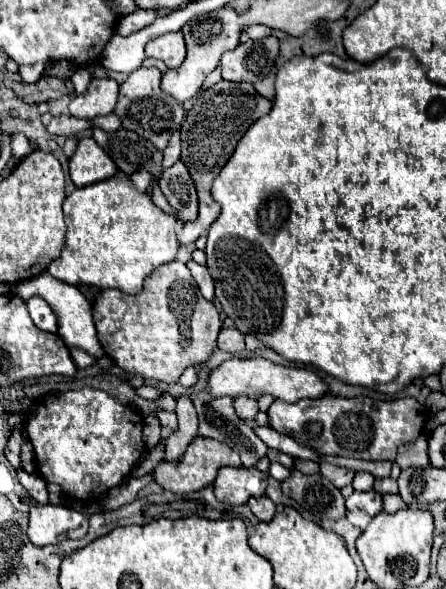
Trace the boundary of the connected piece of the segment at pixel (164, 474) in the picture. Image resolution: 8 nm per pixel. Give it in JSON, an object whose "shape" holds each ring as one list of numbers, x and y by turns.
{"shape":[[198,436,188,444,186,452,178,460,160,462,154,468,152,476,154,476,154,482,158,482,164,490,170,490,170,492,176,492,176,494,188,494,188,492,196,492,200,488,210,486,214,482,216,472,220,470,220,466,240,466,238,452,234,452,226,444,220,444,218,440]]}

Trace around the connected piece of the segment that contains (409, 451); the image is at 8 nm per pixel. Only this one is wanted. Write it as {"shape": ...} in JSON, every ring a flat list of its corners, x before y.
{"shape":[[422,434,412,444,400,446,396,462,398,462,400,468,410,468,410,466,424,468,424,466,428,466,430,460,428,460,428,440,426,440,426,436]]}

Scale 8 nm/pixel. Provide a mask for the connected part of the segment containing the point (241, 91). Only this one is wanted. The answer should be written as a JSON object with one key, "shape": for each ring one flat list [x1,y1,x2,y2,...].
{"shape":[[218,82,210,90,206,90,192,110,188,110,188,116,182,124,182,160,188,164,188,170,192,172,192,178,196,180,196,190,200,196,200,214,194,222,186,222,178,232,178,244,192,244,202,234,208,232,210,224,220,214,220,204,212,198,210,188,230,154,234,152,238,140,244,136,244,132,264,114,268,114,272,108,272,102,262,98,248,82]]}

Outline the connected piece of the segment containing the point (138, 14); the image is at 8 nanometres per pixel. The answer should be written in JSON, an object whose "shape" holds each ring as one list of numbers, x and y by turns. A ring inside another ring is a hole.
{"shape":[[136,10,136,12,132,12,132,14,128,14,126,18,120,20,116,32,120,36,130,36,130,34,150,26,154,20,156,20,156,12,152,12,152,10]]}

